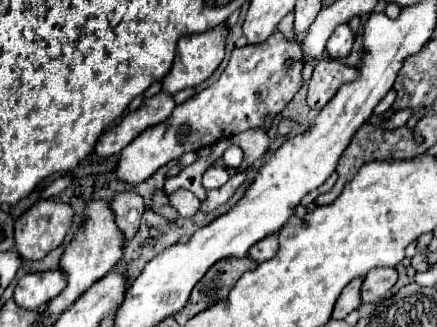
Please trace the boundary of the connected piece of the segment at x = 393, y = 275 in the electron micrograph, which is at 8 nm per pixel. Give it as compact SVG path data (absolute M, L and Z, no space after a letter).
M377 267L365 275L361 297L363 303L377 303L385 297L385 293L397 283L397 269L393 267Z

